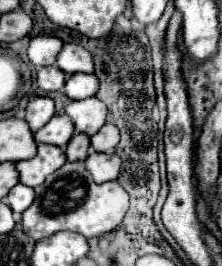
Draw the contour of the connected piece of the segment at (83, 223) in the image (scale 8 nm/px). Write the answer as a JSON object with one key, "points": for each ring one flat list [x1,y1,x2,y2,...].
{"points":[[82,162,64,164,34,190,36,198,22,214,22,230,36,242,62,230,78,232,86,238,104,236,106,232,112,232,116,226,120,226,128,210,128,192,116,180,96,184]]}

